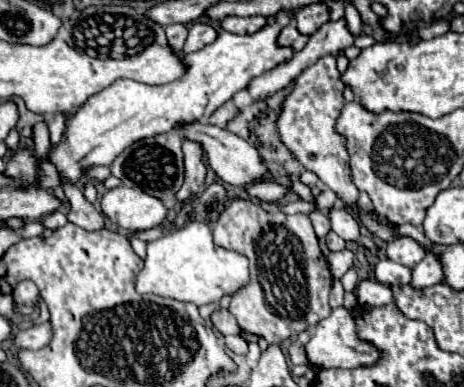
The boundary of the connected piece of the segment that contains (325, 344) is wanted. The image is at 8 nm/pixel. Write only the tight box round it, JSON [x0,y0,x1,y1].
[306,308,380,370]

